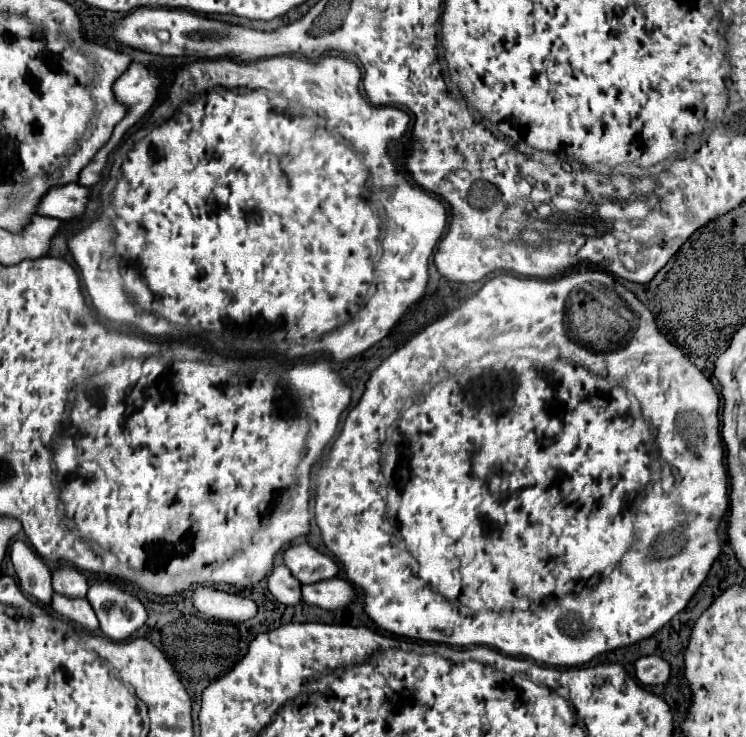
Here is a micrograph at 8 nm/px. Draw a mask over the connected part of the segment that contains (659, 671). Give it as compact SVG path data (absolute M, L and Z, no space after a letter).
M644 656L634 664L634 674L644 686L656 686L670 678L670 666L660 656Z

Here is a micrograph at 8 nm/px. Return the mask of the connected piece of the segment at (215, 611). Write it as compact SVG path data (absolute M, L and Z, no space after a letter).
M200 584L192 588L190 600L196 606L196 610L218 620L244 622L256 614L256 604L248 596L218 590L208 584Z

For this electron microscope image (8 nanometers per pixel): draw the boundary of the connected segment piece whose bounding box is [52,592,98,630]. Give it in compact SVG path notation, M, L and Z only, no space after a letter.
M54 592L52 608L58 614L78 622L86 630L98 630L98 618L96 618L96 614L94 614L94 610L86 598L66 598L66 596L58 596Z

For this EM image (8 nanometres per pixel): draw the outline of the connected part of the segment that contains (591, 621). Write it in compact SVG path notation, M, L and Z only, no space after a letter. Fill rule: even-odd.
M576 266L550 280L518 278L512 274L490 278L472 298L426 326L398 348L396 354L384 358L370 374L360 402L348 412L342 434L336 438L328 458L316 472L314 512L322 542L336 560L342 562L348 582L362 590L364 612L380 628L396 636L458 648L488 646L506 656L522 656L546 666L584 666L604 652L636 644L664 628L688 606L700 584L706 580L714 560L722 554L718 528L728 512L730 478L721 440L720 394L710 378L658 330L652 312L619 282L615 290L624 300L616 296L614 350L591 352L572 341L564 328L565 302L573 288L584 282L582 276L586 274L586 268L588 266ZM386 436L390 436L390 440L388 450L382 456L380 450ZM602 462L614 462L614 474L604 470L602 476ZM596 578L598 586L586 584ZM564 598L572 602L564 604ZM456 606L472 612L466 616L464 612L458 612Z

